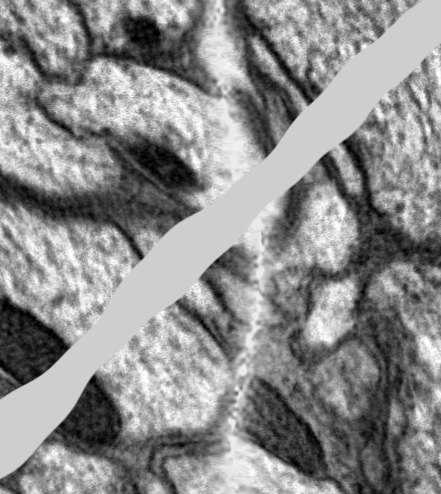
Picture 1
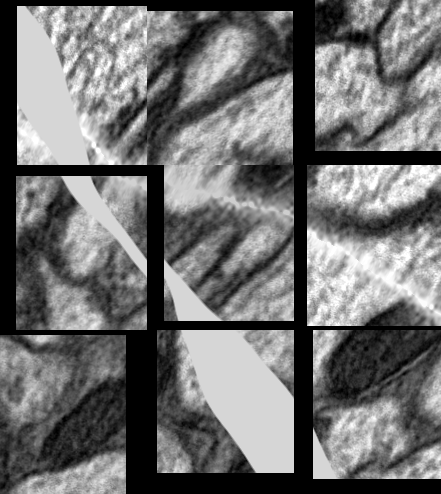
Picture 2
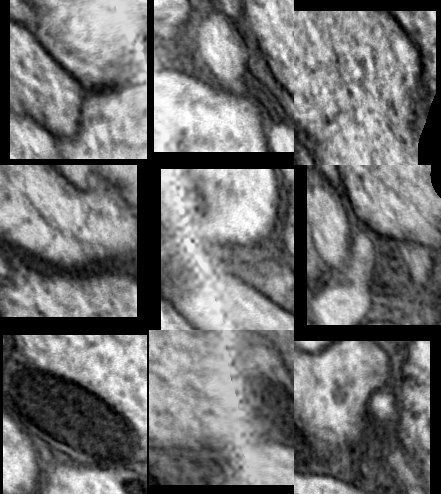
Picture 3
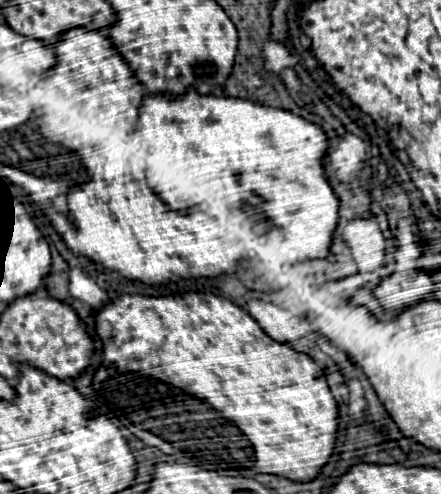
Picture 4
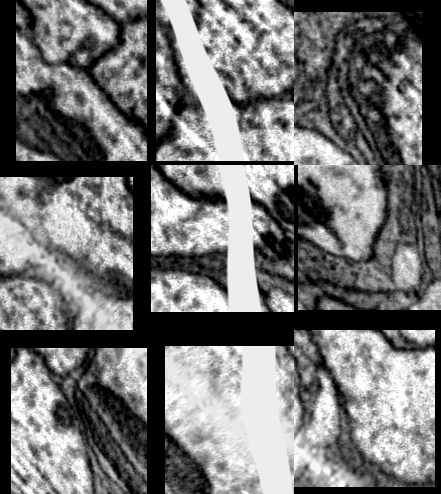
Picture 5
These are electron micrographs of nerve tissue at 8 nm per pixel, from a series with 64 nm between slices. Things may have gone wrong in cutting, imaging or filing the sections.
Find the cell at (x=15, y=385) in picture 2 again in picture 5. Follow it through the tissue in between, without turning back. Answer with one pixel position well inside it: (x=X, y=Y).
(x=405, y=405)

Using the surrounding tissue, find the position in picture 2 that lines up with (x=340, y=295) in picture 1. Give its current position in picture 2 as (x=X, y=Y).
(x=70, y=300)

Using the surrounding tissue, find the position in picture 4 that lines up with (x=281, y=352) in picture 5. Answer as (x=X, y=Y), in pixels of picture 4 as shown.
(x=269, y=342)

